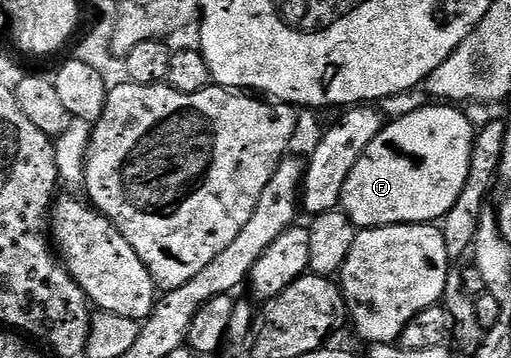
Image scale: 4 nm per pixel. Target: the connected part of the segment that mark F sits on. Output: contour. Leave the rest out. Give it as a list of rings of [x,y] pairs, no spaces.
[[[442,102],[418,109],[406,117],[391,119],[382,132],[368,142],[368,150],[364,150],[356,166],[352,166],[352,174],[348,174],[348,182],[344,182],[341,211],[358,230],[441,221],[460,198],[468,180],[475,135],[476,129],[468,122],[463,109]]]

